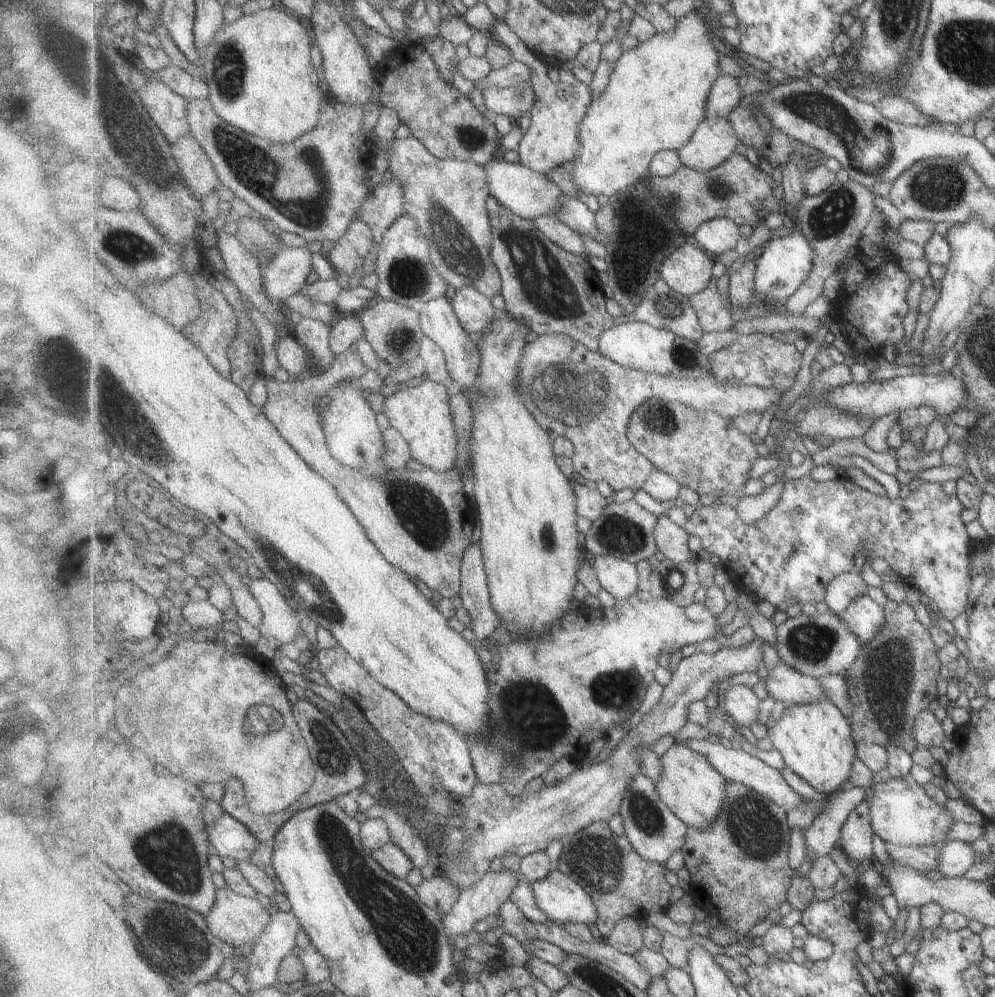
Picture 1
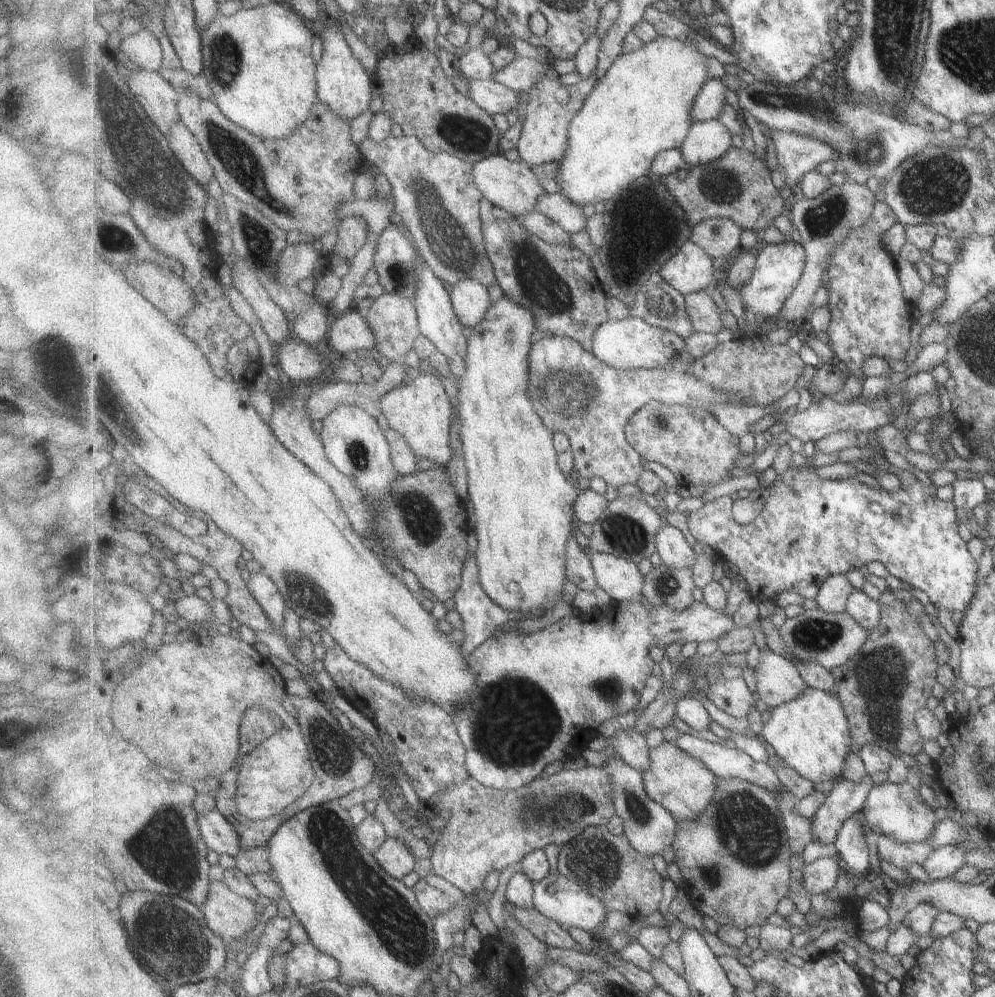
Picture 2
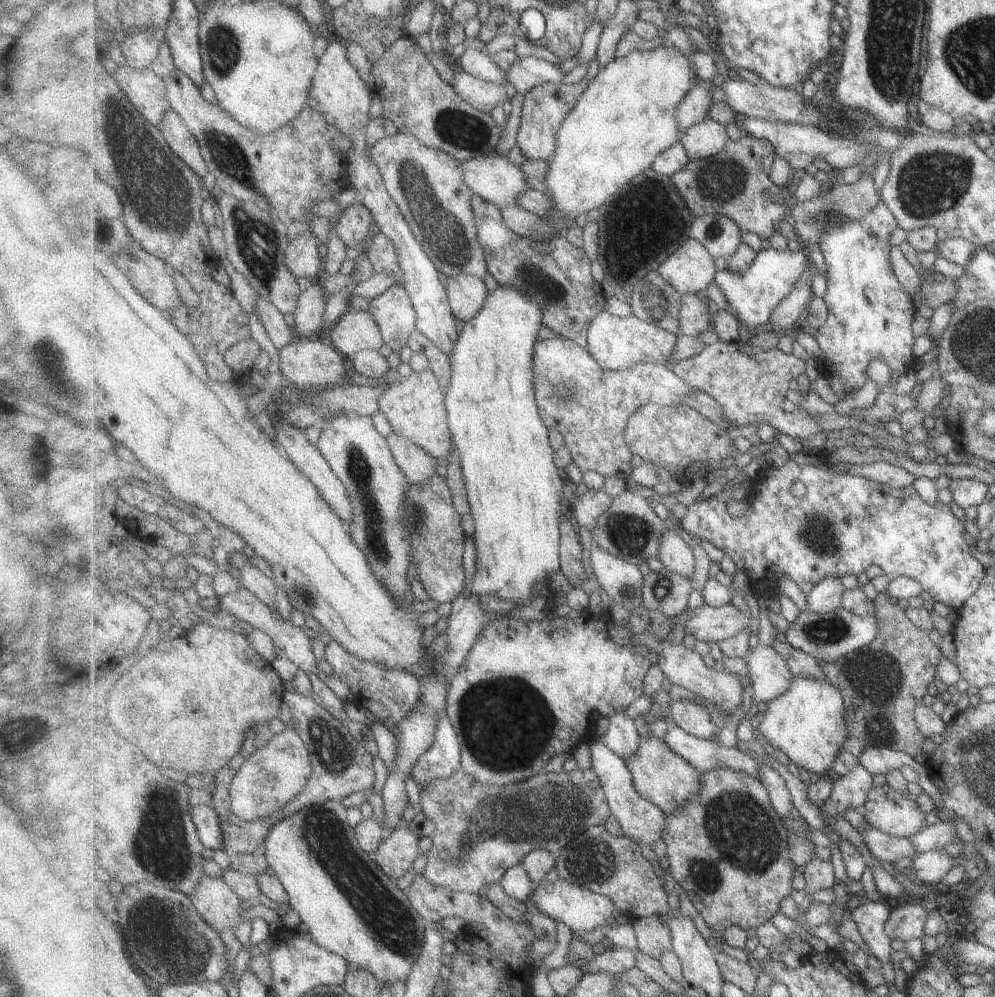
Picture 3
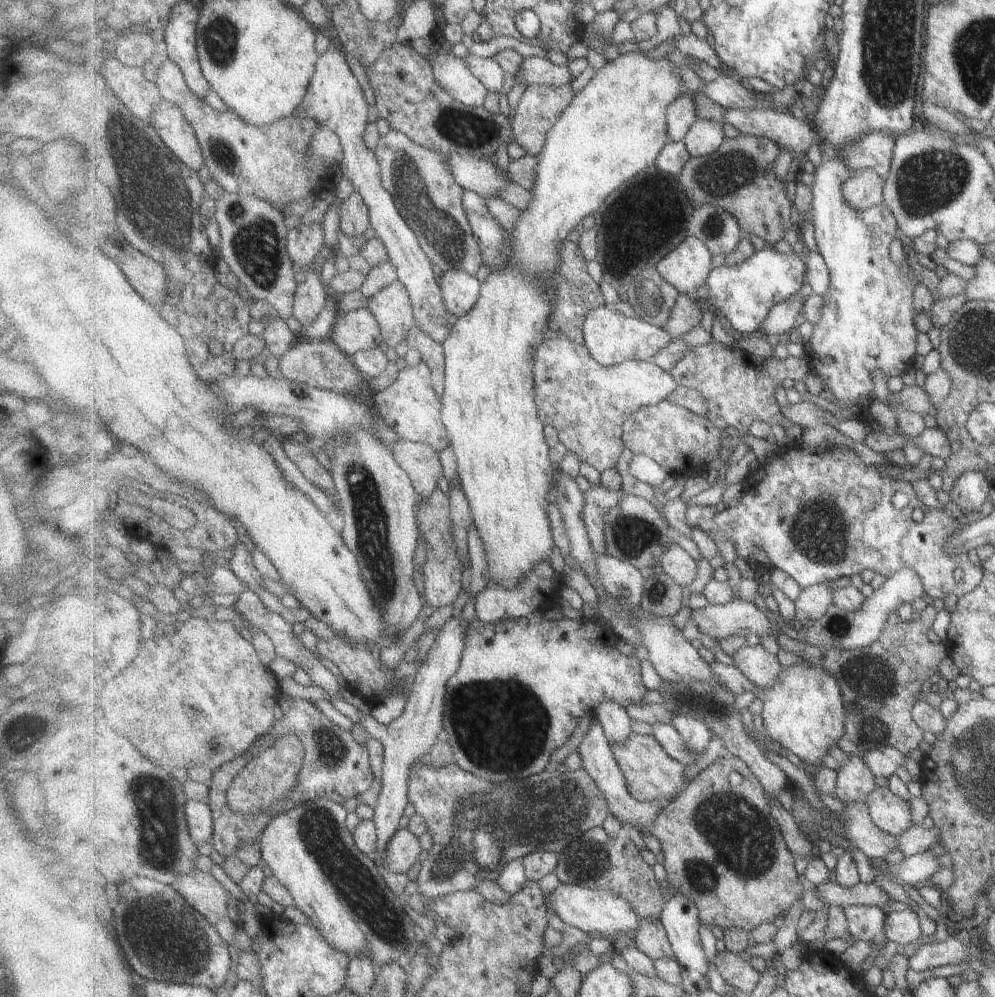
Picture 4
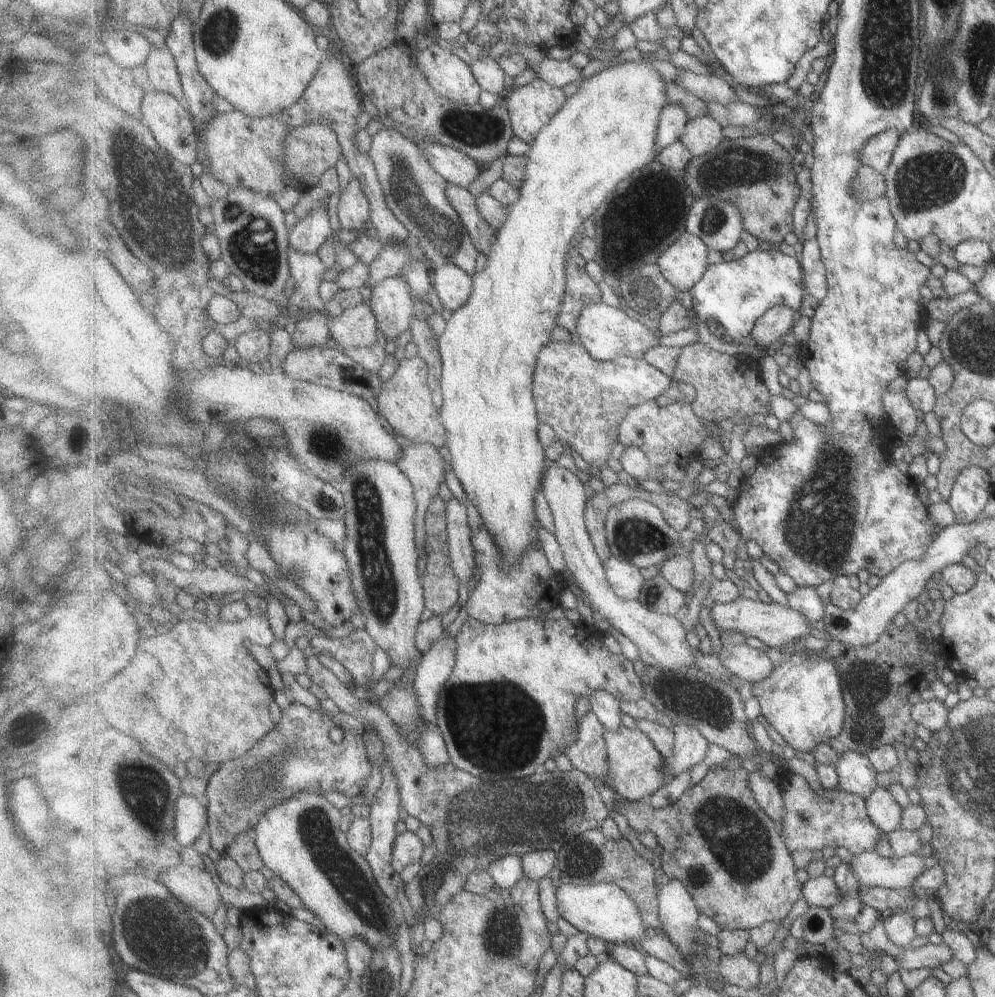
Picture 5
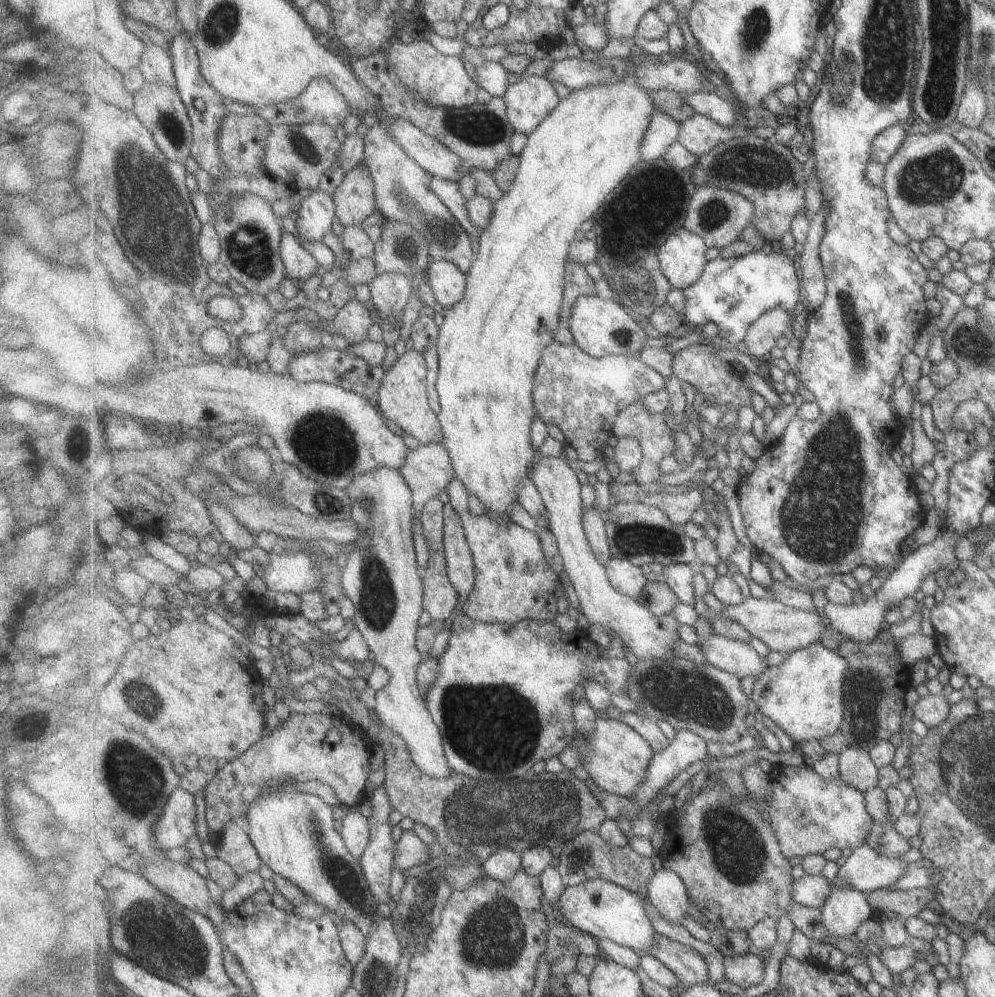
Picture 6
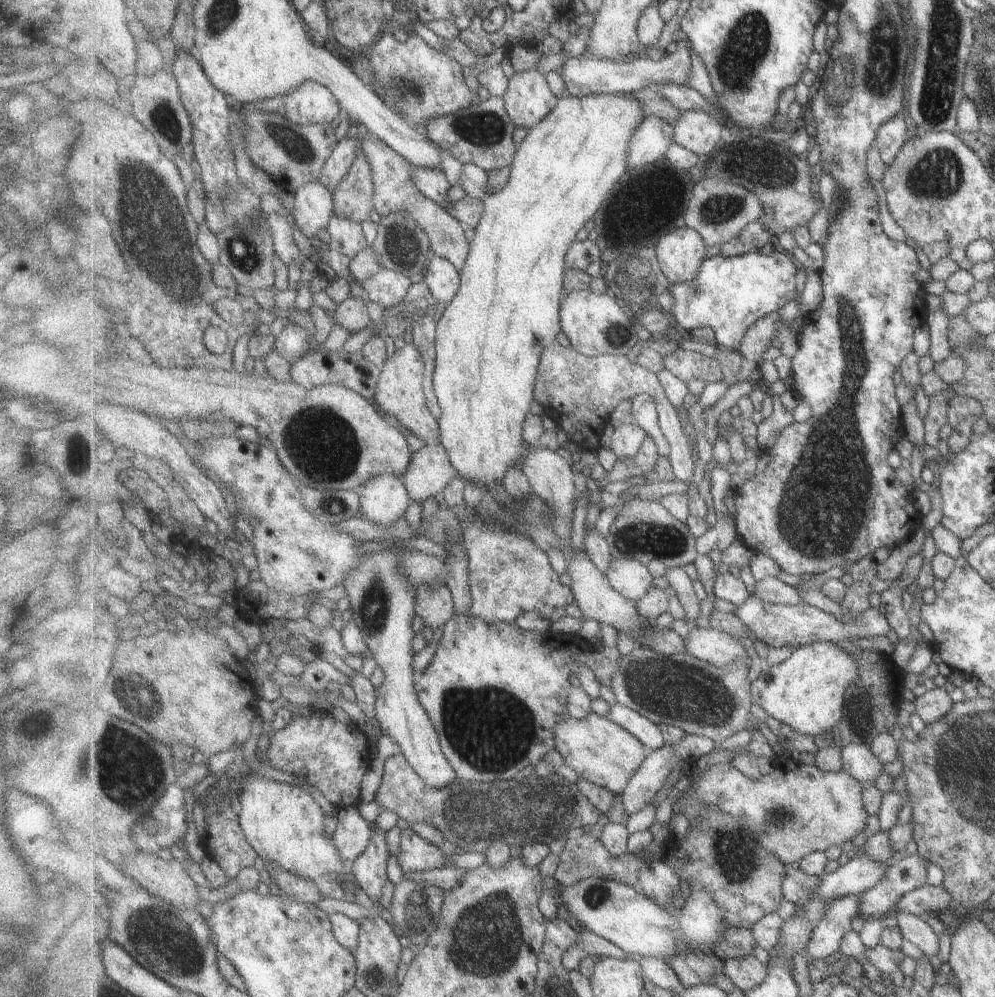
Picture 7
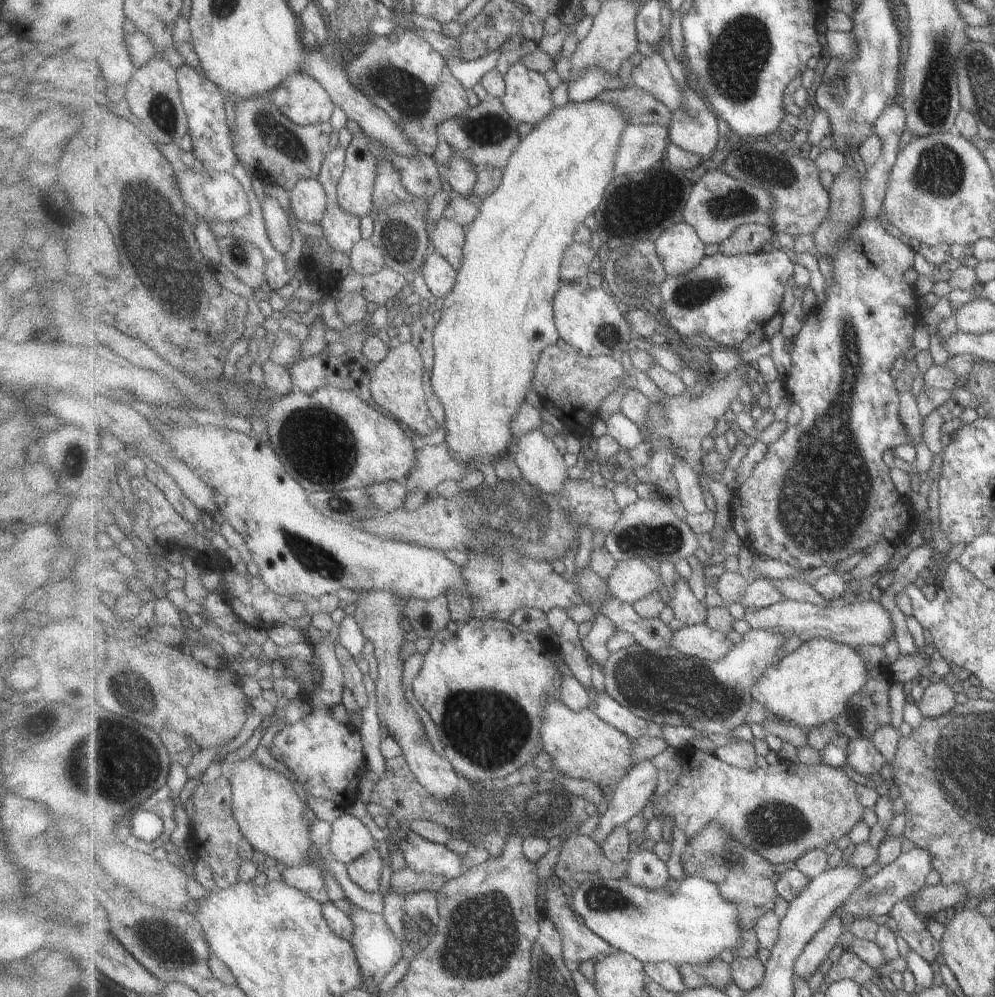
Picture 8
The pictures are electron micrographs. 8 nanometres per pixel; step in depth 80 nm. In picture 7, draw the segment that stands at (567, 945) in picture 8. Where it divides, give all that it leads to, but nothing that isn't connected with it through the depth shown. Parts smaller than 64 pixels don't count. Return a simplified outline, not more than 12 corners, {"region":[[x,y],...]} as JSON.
{"region":[[562,907],[557,918],[571,922],[580,940],[563,955],[569,969],[578,970],[586,956],[617,960],[641,959],[610,940],[579,927]]}

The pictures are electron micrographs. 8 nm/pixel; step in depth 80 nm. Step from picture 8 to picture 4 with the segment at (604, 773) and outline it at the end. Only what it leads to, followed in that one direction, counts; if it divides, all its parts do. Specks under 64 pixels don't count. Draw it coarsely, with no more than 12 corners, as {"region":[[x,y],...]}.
{"region":[[655,735],[612,749],[638,801],[665,808],[688,788],[686,764]]}

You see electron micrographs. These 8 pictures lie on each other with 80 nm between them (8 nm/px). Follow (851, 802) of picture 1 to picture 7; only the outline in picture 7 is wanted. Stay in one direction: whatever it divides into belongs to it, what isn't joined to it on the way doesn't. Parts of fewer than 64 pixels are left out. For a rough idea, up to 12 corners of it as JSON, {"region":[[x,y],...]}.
{"region":[[853,743],[842,750],[844,770],[864,787],[883,772],[871,746]]}

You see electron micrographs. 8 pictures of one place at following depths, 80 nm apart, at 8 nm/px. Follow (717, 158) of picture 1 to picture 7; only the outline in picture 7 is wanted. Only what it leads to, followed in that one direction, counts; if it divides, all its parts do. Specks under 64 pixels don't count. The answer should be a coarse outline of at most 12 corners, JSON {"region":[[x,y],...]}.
{"region":[[682,111],[674,142],[703,157],[719,148],[722,122]]}

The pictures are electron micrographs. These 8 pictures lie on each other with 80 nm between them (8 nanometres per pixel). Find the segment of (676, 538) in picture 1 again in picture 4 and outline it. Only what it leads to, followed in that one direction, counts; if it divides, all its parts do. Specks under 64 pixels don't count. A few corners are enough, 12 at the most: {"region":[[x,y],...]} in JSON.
{"region":[[676,542],[660,567],[673,582],[689,587],[697,559]]}

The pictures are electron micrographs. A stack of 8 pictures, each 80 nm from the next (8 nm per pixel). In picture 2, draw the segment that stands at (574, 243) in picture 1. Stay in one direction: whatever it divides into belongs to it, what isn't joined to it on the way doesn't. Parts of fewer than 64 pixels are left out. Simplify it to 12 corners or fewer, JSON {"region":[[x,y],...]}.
{"region":[[537,211],[516,216],[525,230],[554,245],[571,245],[571,233]]}

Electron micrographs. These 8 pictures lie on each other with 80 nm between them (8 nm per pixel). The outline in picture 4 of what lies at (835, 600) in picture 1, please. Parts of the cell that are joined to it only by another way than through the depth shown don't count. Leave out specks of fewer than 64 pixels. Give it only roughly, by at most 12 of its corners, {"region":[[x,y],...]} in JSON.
{"region":[[829,583],[801,589],[797,623],[823,618],[833,605]]}

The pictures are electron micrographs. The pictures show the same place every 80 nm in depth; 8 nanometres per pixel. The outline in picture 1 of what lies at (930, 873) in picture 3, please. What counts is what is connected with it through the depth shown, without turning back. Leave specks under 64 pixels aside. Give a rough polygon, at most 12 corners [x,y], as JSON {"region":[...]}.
{"region":[[947,841],[937,870],[963,877],[979,858],[972,843]]}

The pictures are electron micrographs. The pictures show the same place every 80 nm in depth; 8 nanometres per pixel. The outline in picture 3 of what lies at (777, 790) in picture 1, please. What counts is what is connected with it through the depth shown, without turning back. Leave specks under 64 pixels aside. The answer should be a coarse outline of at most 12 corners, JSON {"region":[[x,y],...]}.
{"region":[[676,724],[663,740],[702,773],[725,767],[760,778],[737,746],[702,739]]}

